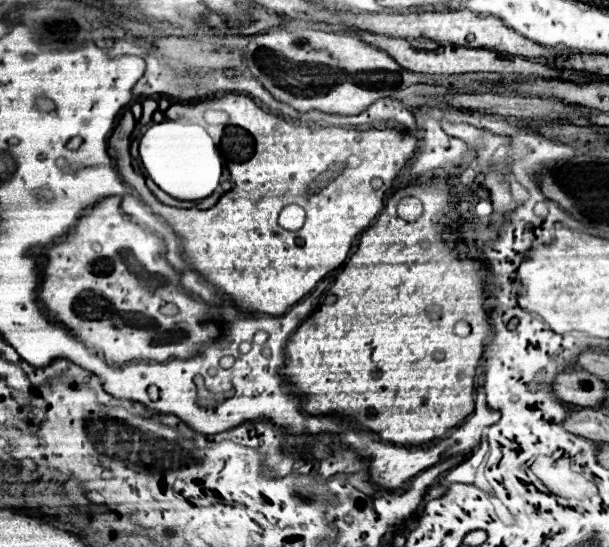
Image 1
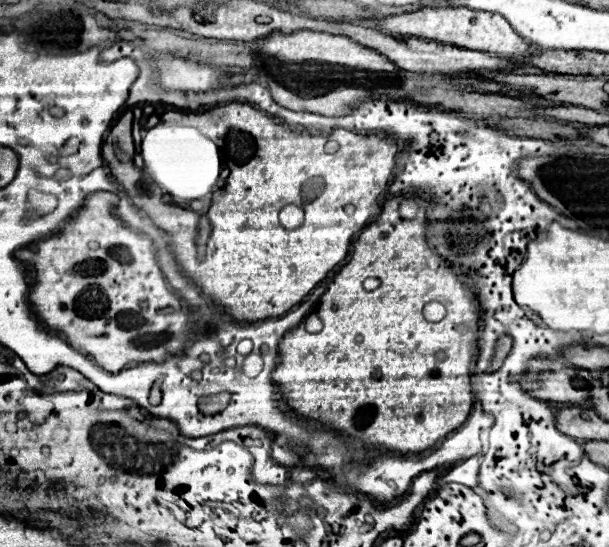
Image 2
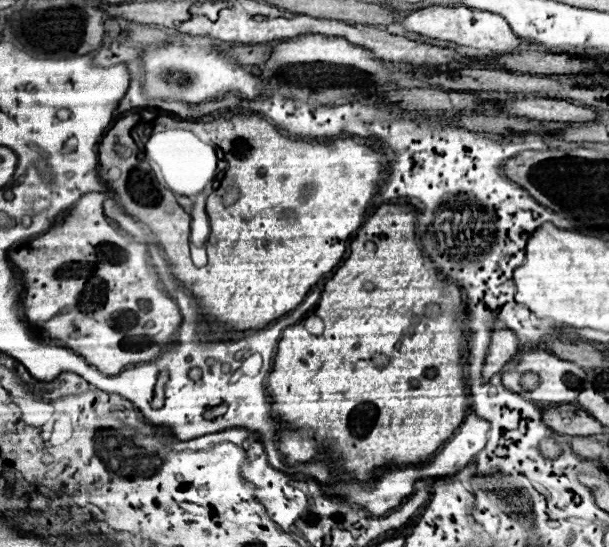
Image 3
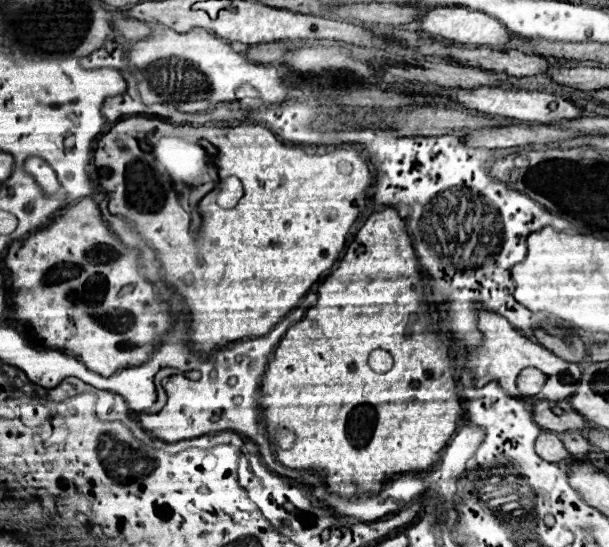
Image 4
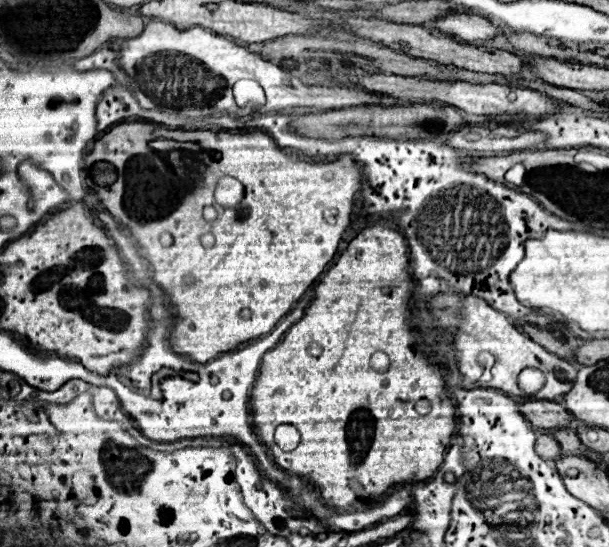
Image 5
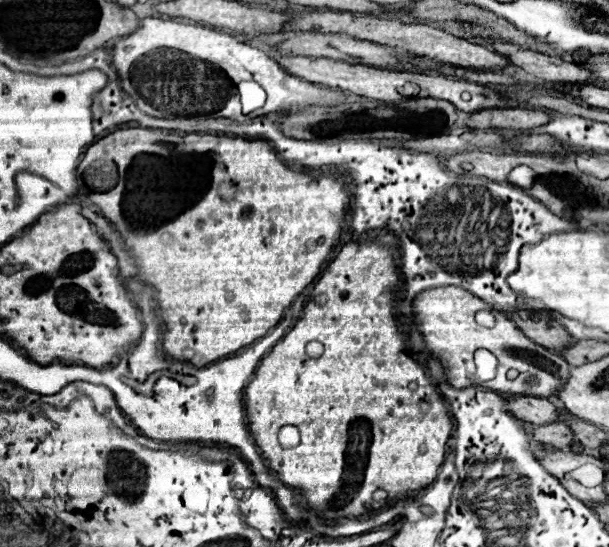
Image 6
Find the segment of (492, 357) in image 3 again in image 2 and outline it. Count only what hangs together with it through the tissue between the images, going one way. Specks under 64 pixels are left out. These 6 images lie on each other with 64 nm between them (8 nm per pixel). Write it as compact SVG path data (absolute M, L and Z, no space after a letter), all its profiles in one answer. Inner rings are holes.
M502 336L500 340L498 340L498 346L496 346L496 356L494 356L494 360L492 360L492 370L496 370L498 366L500 366L500 360L504 360L504 356L508 354L508 348L512 346L512 340L508 340L508 336Z

